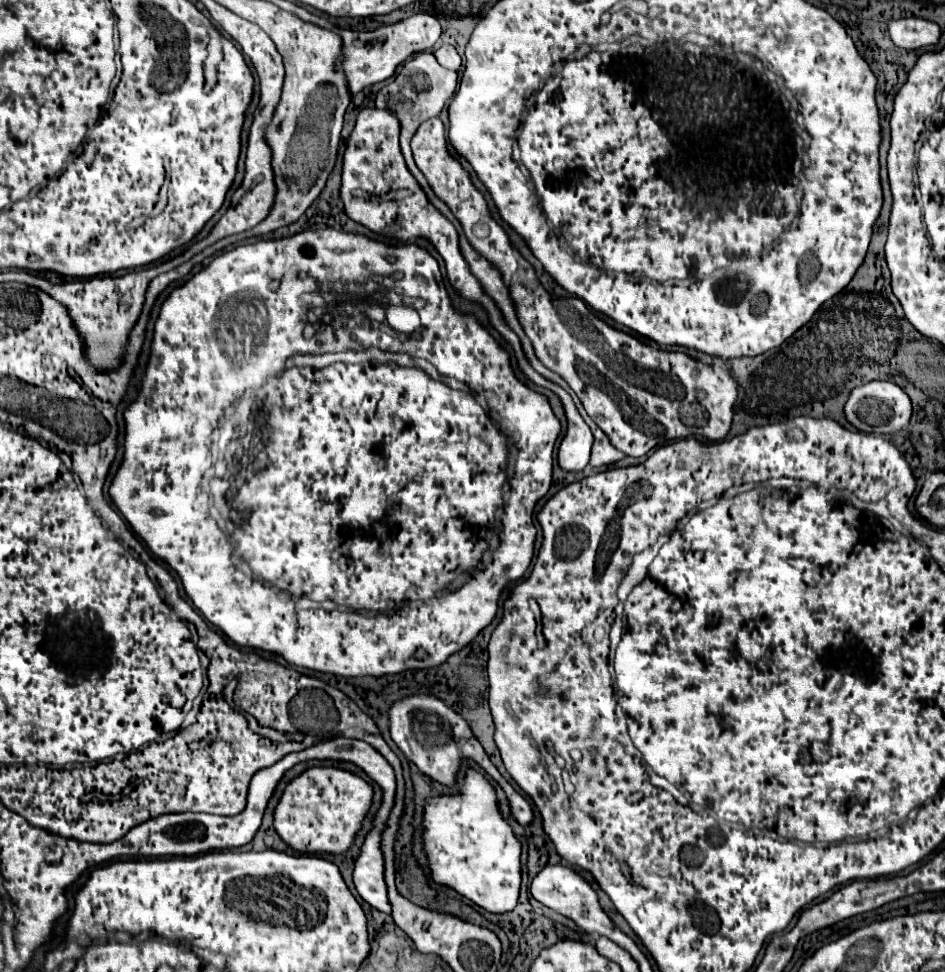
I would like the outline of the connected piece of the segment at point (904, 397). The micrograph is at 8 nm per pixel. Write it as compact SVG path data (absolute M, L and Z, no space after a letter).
M868 382L866 386L854 388L846 406L844 406L848 422L852 422L860 432L866 434L894 434L908 426L912 418L912 402L910 396L896 386L894 382Z

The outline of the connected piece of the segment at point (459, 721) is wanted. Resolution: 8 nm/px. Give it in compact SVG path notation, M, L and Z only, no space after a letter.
M416 694L416 696L408 696L404 700L398 700L390 708L390 734L392 734L392 740L398 744L398 748L404 752L404 756L410 762L414 762L428 778L432 778L434 782L438 782L442 786L456 784L456 776L458 776L458 770L464 760L476 762L504 790L514 820L522 826L532 822L532 808L530 808L528 800L522 794L518 794L502 778L502 774L496 770L496 766L490 762L488 754L484 752L482 744L474 738L468 722L460 714L450 710L442 700L438 700L434 696L426 696L426 694Z

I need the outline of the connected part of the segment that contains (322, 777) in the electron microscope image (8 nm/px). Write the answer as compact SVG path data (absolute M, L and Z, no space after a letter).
M310 766L284 788L274 808L274 830L300 854L344 854L362 830L362 822L372 808L372 798L374 788L354 772L334 766Z

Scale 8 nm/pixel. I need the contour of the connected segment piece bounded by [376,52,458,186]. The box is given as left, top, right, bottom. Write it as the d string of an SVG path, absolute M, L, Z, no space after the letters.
M422 52L414 58L410 58L400 70L398 70L398 76L394 82L390 82L388 86L384 86L378 94L376 94L376 108L380 110L390 110L398 116L400 120L400 146L402 146L402 154L406 158L406 164L410 168L410 172L416 176L416 180L422 184L424 180L424 174L418 170L418 166L414 164L414 158L412 158L412 150L410 150L410 140L414 136L414 132L418 130L418 126L422 122L426 122L428 118L434 118L442 112L446 100L450 100L454 96L454 90L456 90L456 78L458 74L454 70L448 70L444 66L438 64L438 60L434 58L432 52Z

